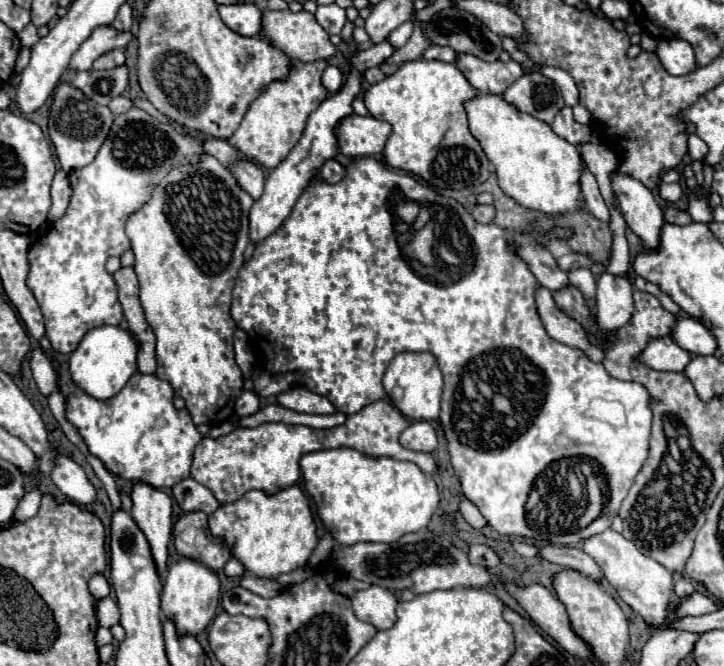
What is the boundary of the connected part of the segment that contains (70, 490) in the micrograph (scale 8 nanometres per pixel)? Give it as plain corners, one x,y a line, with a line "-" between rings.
57,455
51,479
59,487
59,491
77,505
89,505
97,499
97,491
89,483
85,471
65,455

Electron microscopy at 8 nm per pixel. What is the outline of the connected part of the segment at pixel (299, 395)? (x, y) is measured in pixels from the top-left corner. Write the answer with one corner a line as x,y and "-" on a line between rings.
301,386
291,387
288,391
280,393
277,396
277,402
297,413
311,413
311,415
335,413
335,407
329,403
329,399

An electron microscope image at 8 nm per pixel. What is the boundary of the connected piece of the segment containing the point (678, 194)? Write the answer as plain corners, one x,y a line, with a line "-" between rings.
661,183
659,185
659,193
665,201
669,203
677,203
683,197
683,187
679,183

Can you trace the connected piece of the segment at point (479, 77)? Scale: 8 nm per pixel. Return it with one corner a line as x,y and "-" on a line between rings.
461,53
455,65
463,71
463,75
479,93
489,93
489,95
503,95
505,89
523,75
521,65
515,61
487,63
467,53

